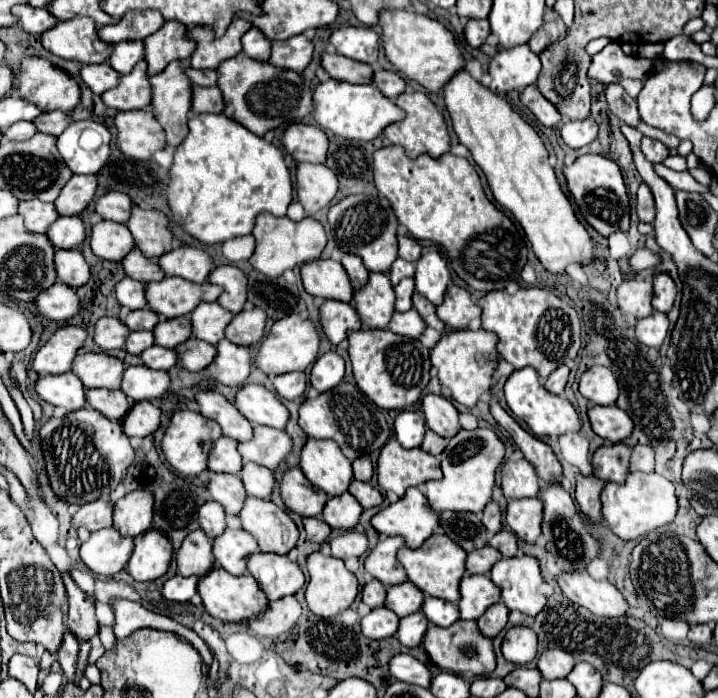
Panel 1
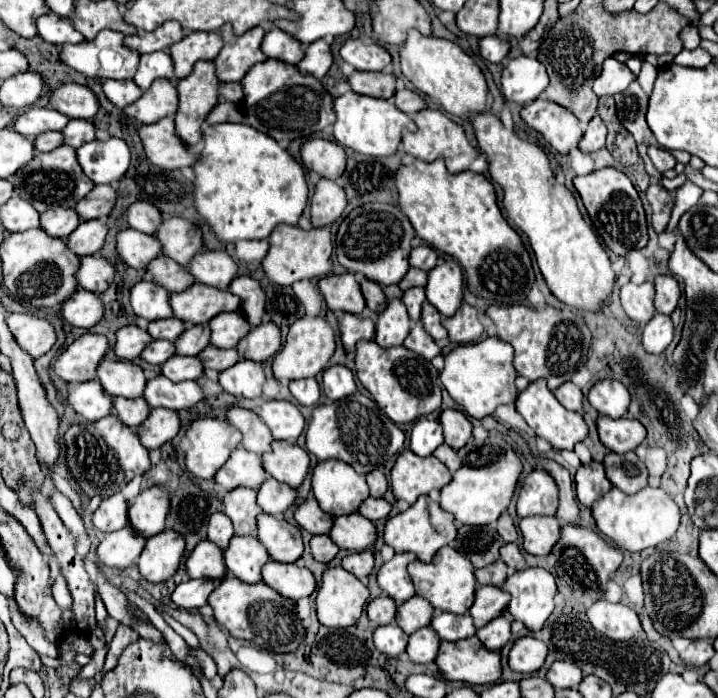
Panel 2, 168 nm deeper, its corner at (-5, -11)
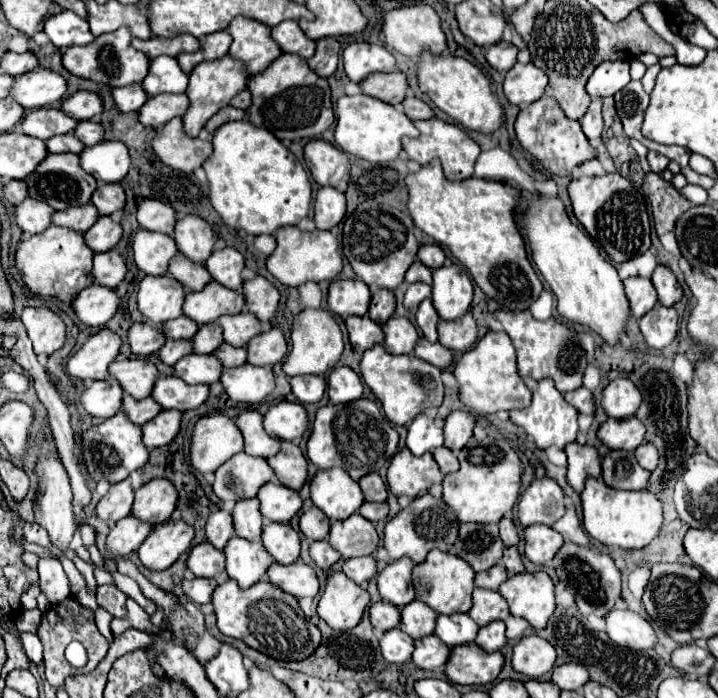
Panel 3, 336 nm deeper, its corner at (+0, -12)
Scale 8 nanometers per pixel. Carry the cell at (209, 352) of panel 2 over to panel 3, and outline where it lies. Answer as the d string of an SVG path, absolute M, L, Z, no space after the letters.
M223 342L223 344L213 352L213 356L217 356L225 368L233 368L233 366L245 364L245 360L247 360L247 350L245 350L245 348L235 348L235 346Z

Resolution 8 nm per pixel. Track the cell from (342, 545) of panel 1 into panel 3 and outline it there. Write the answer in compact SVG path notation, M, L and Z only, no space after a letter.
M363 556L363 558L349 558L343 564L343 572L357 584L363 586L363 582L369 582L375 572L377 572L377 564L373 556Z

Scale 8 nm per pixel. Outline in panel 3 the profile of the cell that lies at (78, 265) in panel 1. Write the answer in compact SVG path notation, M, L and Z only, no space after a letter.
M103 252L93 256L93 280L97 284L103 284L107 288L115 288L123 278L125 278L125 260L115 252Z

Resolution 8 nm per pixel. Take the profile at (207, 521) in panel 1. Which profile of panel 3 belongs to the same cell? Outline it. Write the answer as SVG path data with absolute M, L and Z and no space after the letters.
M225 510L213 512L213 514L207 518L205 532L207 532L207 540L209 540L215 548L223 550L225 542L233 536L233 520L231 520L231 514L225 512Z

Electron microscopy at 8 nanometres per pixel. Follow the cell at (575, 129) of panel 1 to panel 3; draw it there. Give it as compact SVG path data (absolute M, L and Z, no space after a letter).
M593 98L593 100L591 100L591 106L589 106L587 114L583 116L581 126L583 126L585 136L587 136L591 142L595 142L595 140L601 138L603 118L601 118L601 100L599 100L599 98Z

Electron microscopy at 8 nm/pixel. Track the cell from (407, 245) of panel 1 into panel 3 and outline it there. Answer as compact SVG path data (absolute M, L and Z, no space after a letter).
M421 246L419 248L419 252L417 252L417 258L423 262L423 264L427 264L427 268L431 268L431 270L435 270L435 268L439 268L439 266L443 266L443 262L445 262L445 252L439 248L439 246Z

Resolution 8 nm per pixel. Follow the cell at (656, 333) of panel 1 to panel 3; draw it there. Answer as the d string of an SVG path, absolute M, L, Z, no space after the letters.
M657 304L639 320L639 328L647 346L659 350L671 344L677 334L677 312L675 308L665 308Z

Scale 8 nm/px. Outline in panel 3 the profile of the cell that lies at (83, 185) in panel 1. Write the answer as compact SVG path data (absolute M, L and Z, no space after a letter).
M103 184L93 192L91 202L95 204L95 208L99 210L101 216L105 216L105 214L109 216L125 206L125 192L123 192L121 184Z

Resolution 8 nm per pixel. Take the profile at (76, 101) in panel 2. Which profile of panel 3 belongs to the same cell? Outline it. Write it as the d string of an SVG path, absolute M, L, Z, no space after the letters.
M79 90L63 100L61 110L67 112L67 116L75 116L75 120L81 122L99 116L103 112L103 102L95 92Z

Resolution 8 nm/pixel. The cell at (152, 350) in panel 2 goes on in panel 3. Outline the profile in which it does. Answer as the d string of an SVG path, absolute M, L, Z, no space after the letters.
M167 340L157 354L161 362L173 366L179 358L191 354L191 340Z

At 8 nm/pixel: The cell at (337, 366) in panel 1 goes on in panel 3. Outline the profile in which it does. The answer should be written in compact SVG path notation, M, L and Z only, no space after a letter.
M347 366L333 368L327 378L327 394L333 404L347 404L363 394L361 378Z

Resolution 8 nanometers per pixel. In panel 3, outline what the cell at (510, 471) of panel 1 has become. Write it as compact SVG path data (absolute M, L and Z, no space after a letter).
M535 478L519 498L519 522L521 526L547 524L559 520L565 514L563 490L551 478Z

